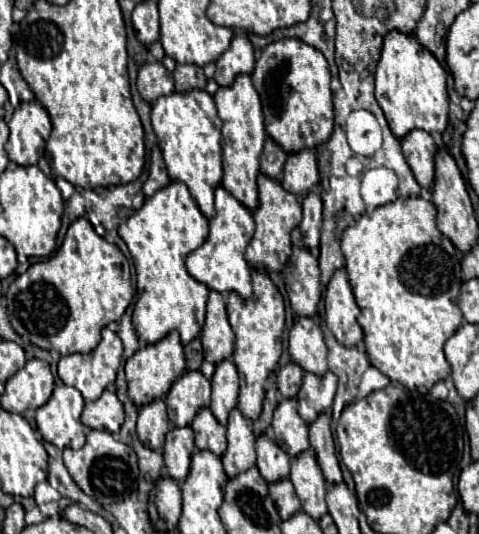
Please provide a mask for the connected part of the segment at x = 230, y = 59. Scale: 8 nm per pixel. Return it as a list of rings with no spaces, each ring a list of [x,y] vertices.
[[[234,33],[230,47],[216,61],[216,75],[214,75],[216,83],[222,87],[232,85],[238,73],[252,73],[254,61],[256,61],[254,47],[248,41],[248,37]]]

